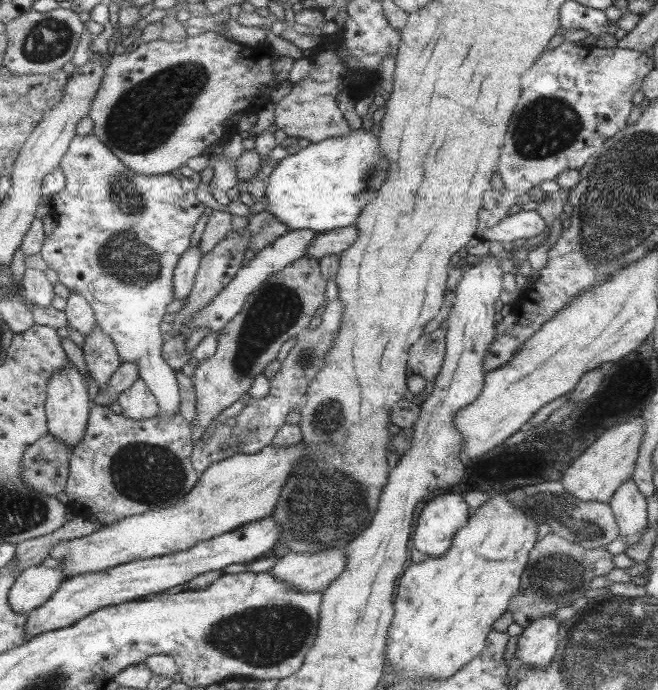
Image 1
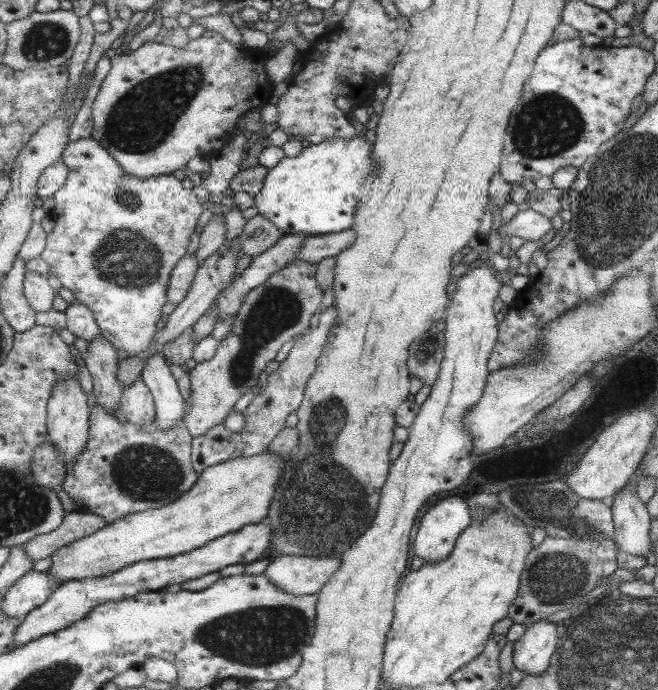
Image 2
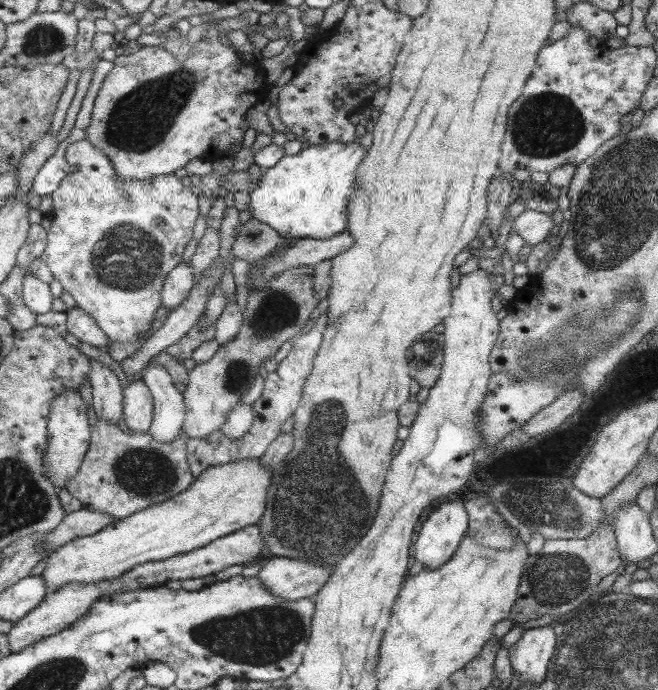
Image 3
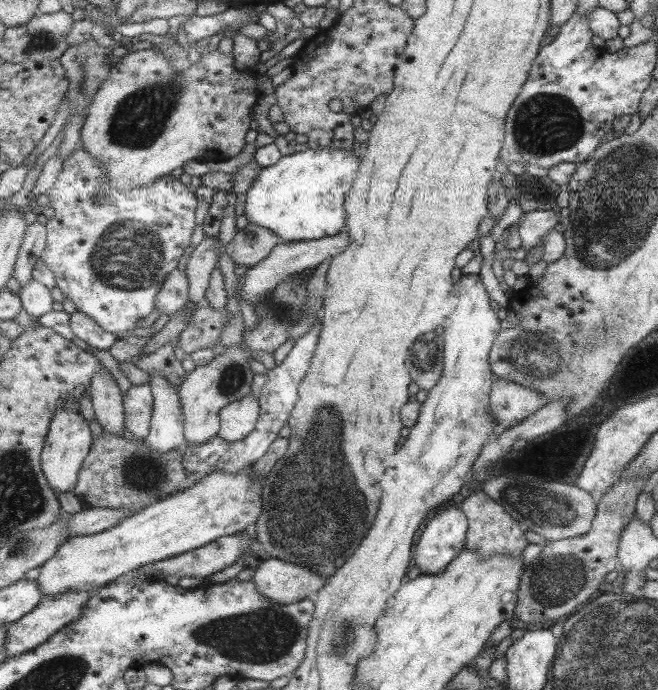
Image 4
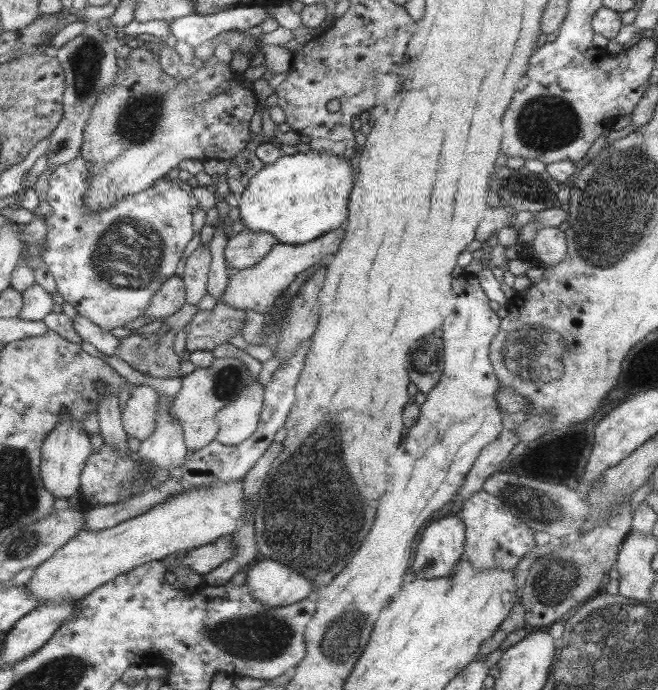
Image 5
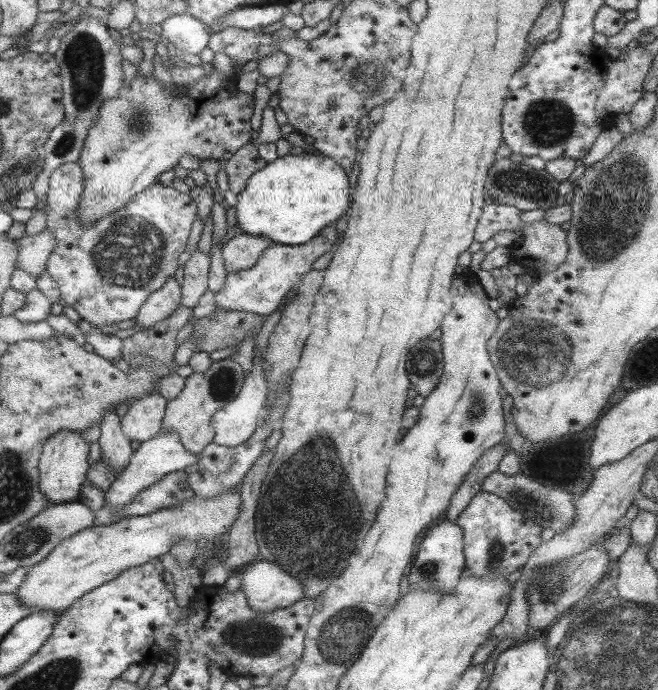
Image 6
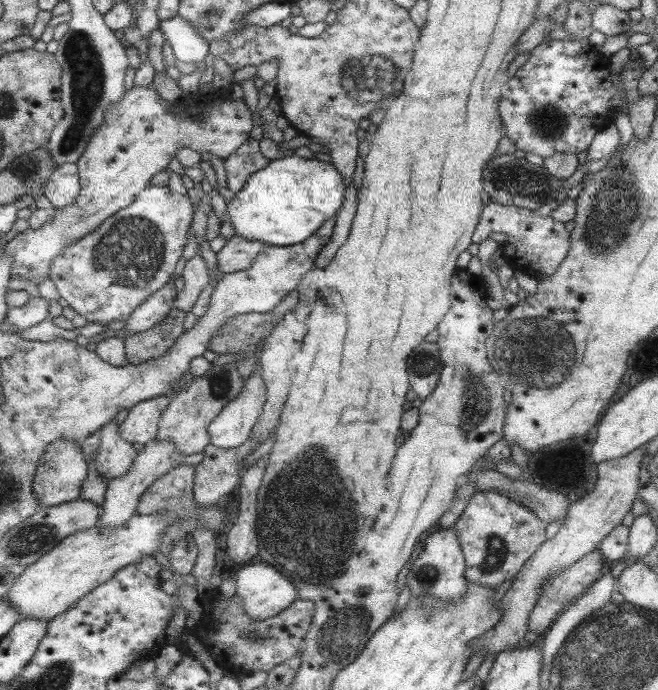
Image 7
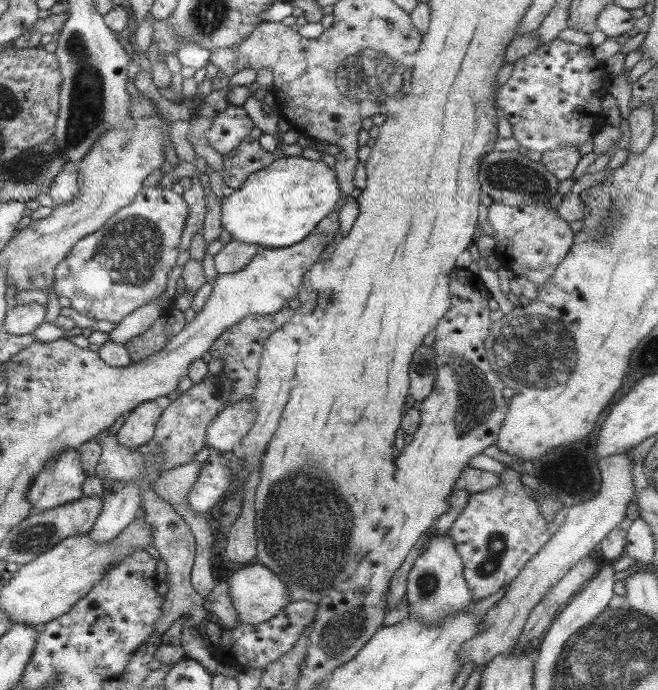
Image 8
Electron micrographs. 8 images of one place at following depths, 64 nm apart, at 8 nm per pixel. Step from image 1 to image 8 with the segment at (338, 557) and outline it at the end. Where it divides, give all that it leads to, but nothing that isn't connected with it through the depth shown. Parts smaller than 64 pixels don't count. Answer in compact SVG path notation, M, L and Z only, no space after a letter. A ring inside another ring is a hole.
M253 562L246 567L229 573L227 579L227 593L231 600L231 606L236 612L237 619L242 623L259 624L273 618L278 612L286 609L289 602L287 586L271 569Z

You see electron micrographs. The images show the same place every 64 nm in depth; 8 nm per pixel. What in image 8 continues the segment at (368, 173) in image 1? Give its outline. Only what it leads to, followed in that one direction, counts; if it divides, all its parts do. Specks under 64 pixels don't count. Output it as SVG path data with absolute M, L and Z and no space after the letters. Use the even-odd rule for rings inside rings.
M280 156L265 168L251 173L242 188L233 191L222 201L220 223L231 237L245 244L261 245L263 248L285 248L297 245L319 225L323 218L331 214L339 200L338 179L328 165L322 161L305 159L301 156Z

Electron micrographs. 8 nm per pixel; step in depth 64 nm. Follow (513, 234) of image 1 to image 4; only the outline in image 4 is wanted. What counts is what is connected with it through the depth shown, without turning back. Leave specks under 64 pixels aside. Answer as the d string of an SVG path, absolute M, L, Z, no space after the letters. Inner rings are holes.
M552 210L523 213L517 223L521 248L527 251L533 246L539 245L541 237L553 229L558 222Z

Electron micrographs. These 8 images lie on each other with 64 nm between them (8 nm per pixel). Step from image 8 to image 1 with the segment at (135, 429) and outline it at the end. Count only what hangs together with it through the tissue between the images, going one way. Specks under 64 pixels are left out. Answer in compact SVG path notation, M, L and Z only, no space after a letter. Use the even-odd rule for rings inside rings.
M139 378L117 396L117 402L122 408L121 415L130 419L148 419L160 414L156 398L150 393L146 383Z

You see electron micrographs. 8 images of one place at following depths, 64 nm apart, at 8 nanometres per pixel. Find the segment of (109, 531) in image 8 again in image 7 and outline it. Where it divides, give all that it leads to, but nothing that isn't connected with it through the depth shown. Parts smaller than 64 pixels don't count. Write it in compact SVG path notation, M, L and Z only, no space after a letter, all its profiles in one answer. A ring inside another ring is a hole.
M149 441L143 445L143 450L137 454L133 468L129 468L129 472L119 476L119 478L109 479L106 484L105 500L100 506L101 514L98 519L97 528L119 528L123 522L127 522L131 516L135 515L135 507L141 498L141 494L147 488L163 477L167 471L179 467L181 465L189 465L193 467L197 465L203 458L203 454L181 455L177 454L174 448L174 442L167 441Z

